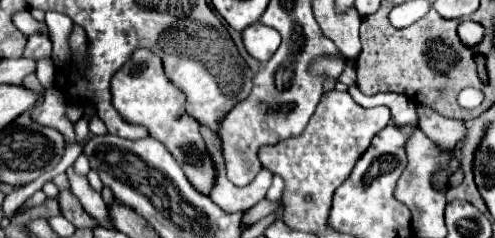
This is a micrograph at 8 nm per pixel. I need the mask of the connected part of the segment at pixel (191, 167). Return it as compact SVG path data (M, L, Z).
M137 49L133 57L123 65L123 69L119 69L111 79L111 97L113 107L127 123L145 127L149 135L161 141L167 147L167 151L175 157L189 183L199 193L211 195L211 189L215 187L215 179L219 173L217 165L211 153L207 151L207 143L201 135L199 123L183 111L185 95L177 87L169 85L169 79L165 77L161 59L157 55L153 55L147 49Z

